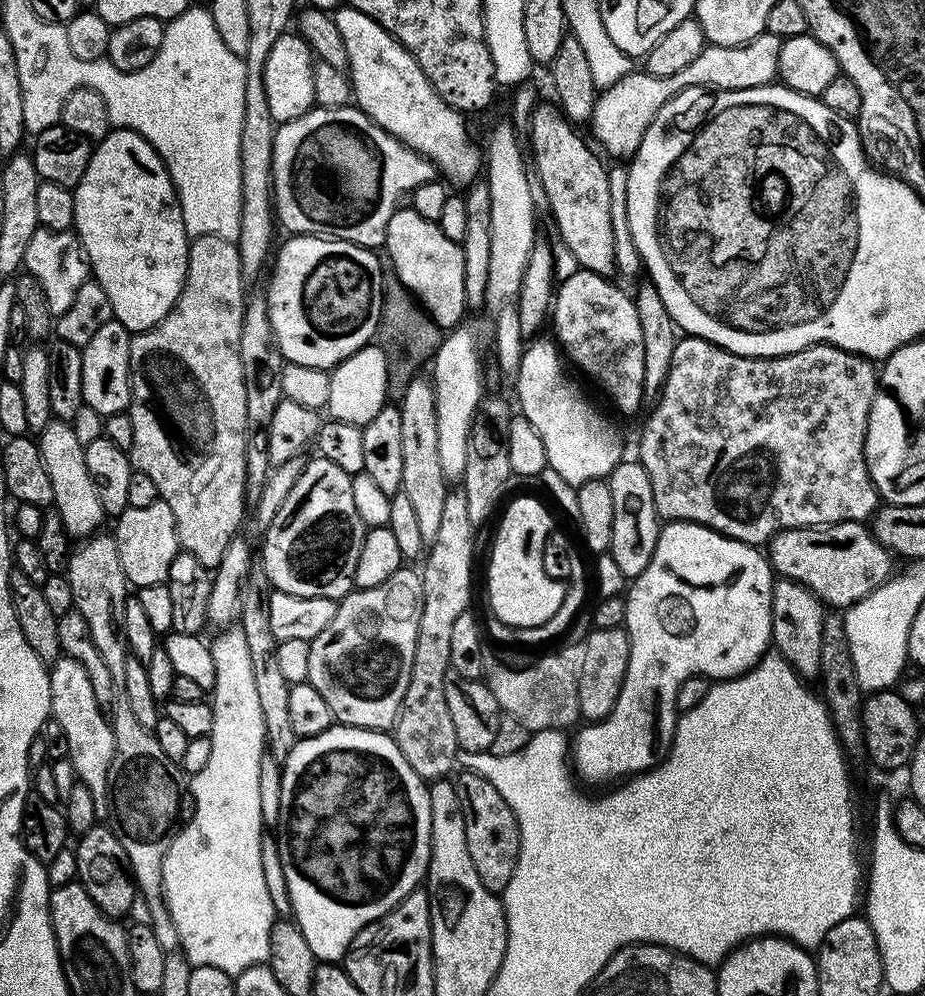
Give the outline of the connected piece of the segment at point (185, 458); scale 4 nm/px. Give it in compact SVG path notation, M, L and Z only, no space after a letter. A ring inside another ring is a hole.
M197 236L188 246L188 273L184 279L184 289L176 300L176 305L166 313L163 320L155 328L147 332L137 332L132 336L130 346L130 366L132 367L132 448L130 459L135 471L150 474L154 478L154 486L160 491L159 499L170 506L176 519L176 533L180 539L181 549L209 566L216 566L229 551L236 531L244 520L244 500L248 486L248 467L246 466L246 446L248 445L248 415L246 414L246 386L242 374L242 358L240 357L240 336L244 333L246 311L244 312L244 279L246 273L240 266L240 252L235 243L217 236Z

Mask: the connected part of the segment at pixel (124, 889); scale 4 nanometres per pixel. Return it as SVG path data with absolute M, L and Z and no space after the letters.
M97 824L79 837L80 842L75 845L79 872L77 879L107 916L121 919L131 910L134 900L137 900L138 889L121 840L109 825L106 826Z

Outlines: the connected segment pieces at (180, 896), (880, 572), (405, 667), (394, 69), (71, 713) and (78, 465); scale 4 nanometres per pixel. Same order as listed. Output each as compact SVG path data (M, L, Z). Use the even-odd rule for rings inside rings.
M228 626L219 634L216 642L211 643L212 657L214 658L214 670L216 681L210 689L210 703L214 710L214 726L212 727L212 745L210 746L210 759L203 770L198 770L190 780L190 800L196 803L196 809L192 817L177 831L173 840L168 843L166 858L162 866L162 882L164 883L164 900L168 903L168 913L178 930L180 945L184 947L184 953L193 966L218 966L218 970L226 970L226 974L235 977L242 970L246 970L255 964L264 964L270 954L270 942L272 941L272 927L278 919L274 910L274 902L270 902L270 890L266 882L266 870L264 869L264 851L262 850L262 836L265 835L266 825L262 818L262 794L260 793L260 772L262 771L262 758L266 754L264 740L264 723L262 722L262 705L258 702L258 689L254 686L254 666L250 666L250 649L246 647L246 634L242 634L239 626Z
M858 520L777 532L766 545L766 559L773 573L806 586L825 605L844 610L851 609L893 575L889 549Z
M402 566L390 578L386 578L386 582L382 582L373 588L362 588L353 590L339 601L336 606L334 618L326 626L326 630L322 630L322 634L318 634L310 641L310 674L307 683L314 686L314 690L318 690L318 694L322 694L322 698L326 698L333 717L341 724L348 724L351 728L375 728L377 730L388 730L396 723L396 715L400 712L400 703L402 698L406 698L406 686L410 686L410 669L414 667L414 646L418 646L418 634L420 633L420 623L422 622L422 606L424 605L424 578L419 571L416 572L408 566Z
M347 6L335 9L334 22L338 26L338 34L342 34L342 43L346 45L346 58L348 59L347 75L350 77L352 94L360 111L382 130L386 130L394 139L400 140L407 148L412 148L419 156L425 156L431 162L433 169L449 185L471 185L477 179L475 177L482 172L482 152L476 149L472 136L468 133L468 124L465 113L452 108L435 90L432 83L426 78L426 74L418 66L413 56L400 45L374 18L362 14L362 10L354 10Z
M61 655L60 659L51 665L48 677L52 699L51 719L56 720L66 734L67 759L71 760L74 766L77 781L84 784L86 790L90 790L90 795L94 798L94 810L98 814L107 813L110 808L112 759L116 753L109 717L100 708L86 666L75 656Z
M55 418L38 433L38 443L42 462L46 462L46 474L50 474L50 482L54 486L54 506L62 514L62 522L69 537L87 538L93 535L99 529L96 527L102 522L105 523L106 517L102 502L98 502L90 470L86 470L85 445L78 442L78 434L74 434L69 421Z

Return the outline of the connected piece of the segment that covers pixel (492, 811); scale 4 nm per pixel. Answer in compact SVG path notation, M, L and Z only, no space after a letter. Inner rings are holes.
M471 770L461 771L461 776L455 777L458 802L462 806L462 822L466 822L466 848L470 850L470 862L474 862L474 870L478 870L478 878L486 890L497 894L503 894L506 886L510 886L510 878L514 878L514 870L520 853L520 827L516 821L514 810L506 806L506 798L494 790L494 786L482 774Z

